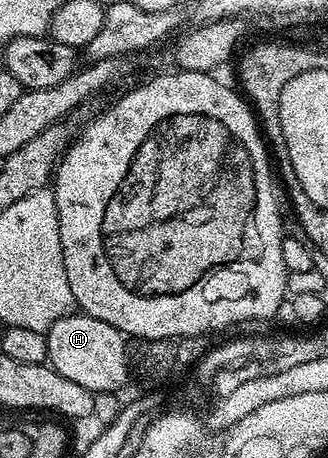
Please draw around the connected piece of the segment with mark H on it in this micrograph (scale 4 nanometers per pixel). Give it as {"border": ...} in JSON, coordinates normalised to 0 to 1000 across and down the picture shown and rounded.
{"border":[[[213,683],[149,714],[137,742],[149,773],[146,799],[192,823],[204,823],[204,832],[229,832],[229,841],[253,841],[253,849],[287,858],[366,856],[393,819],[399,828],[384,734],[338,710],[326,710],[326,701],[302,701],[256,683]]]}

